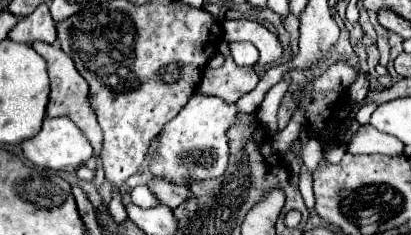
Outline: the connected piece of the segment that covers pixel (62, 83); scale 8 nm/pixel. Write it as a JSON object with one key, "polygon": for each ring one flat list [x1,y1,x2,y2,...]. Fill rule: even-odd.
{"polygon":[[34,43,32,45,34,51,38,55,44,57,44,61,48,63,48,77,50,77,50,95,48,95,48,107,46,107,46,115,48,117,60,117,66,115,70,117,76,127,82,129,82,133,86,135,86,139,90,141,90,145,94,147,94,157,86,163,88,169,94,169,98,163,98,155,100,155,100,147,102,147,102,131,100,125,96,121,96,115,88,103,88,83,78,75,72,59,58,47,58,45,48,45,48,43]]}

